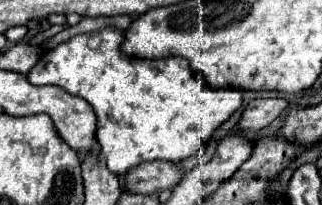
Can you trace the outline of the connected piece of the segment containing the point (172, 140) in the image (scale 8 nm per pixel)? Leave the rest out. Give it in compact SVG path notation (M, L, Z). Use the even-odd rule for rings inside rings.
M109 26L95 33L78 34L59 43L57 47L41 55L41 63L29 71L27 79L33 85L57 85L65 91L83 97L97 115L97 143L101 147L101 157L107 163L109 171L123 175L127 169L155 159L181 161L195 155L201 147L207 145L211 133L227 121L243 103L241 91L233 87L213 89L205 81L193 77L189 63L183 57L167 59L129 59L119 47L123 41L123 31Z

